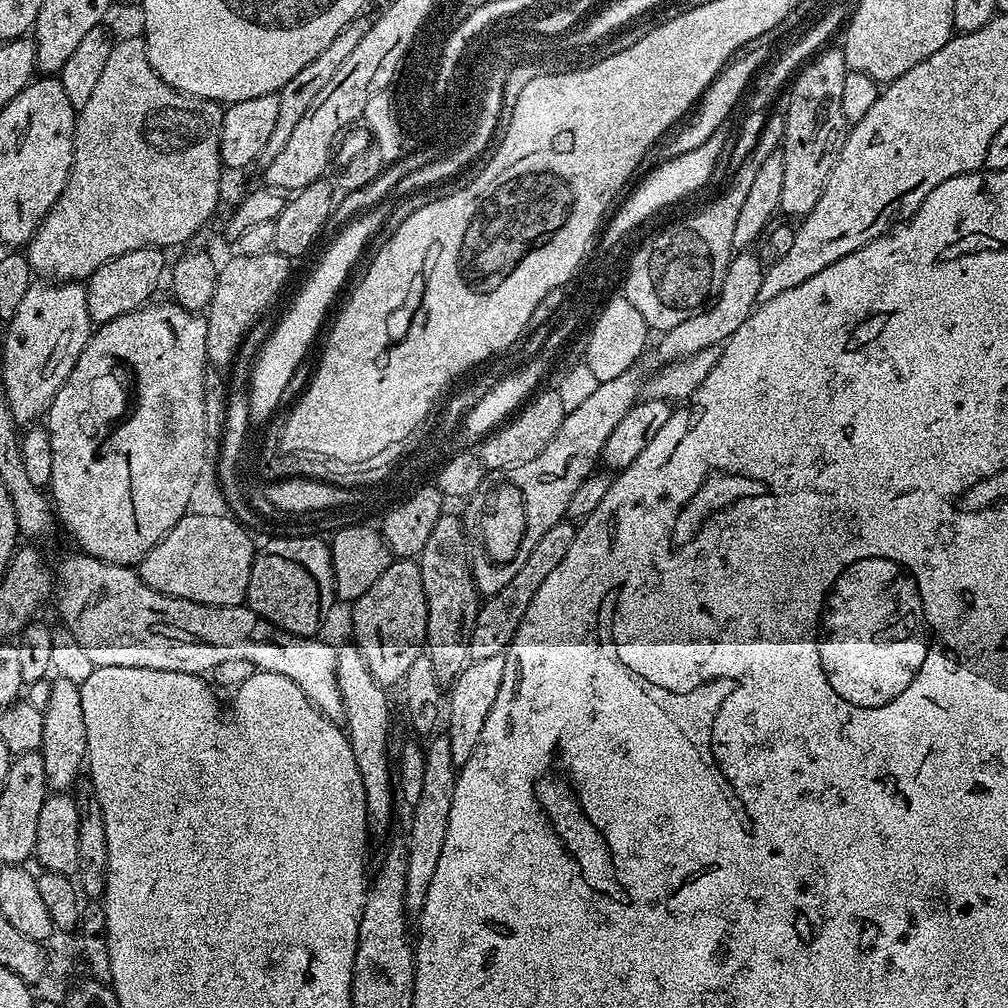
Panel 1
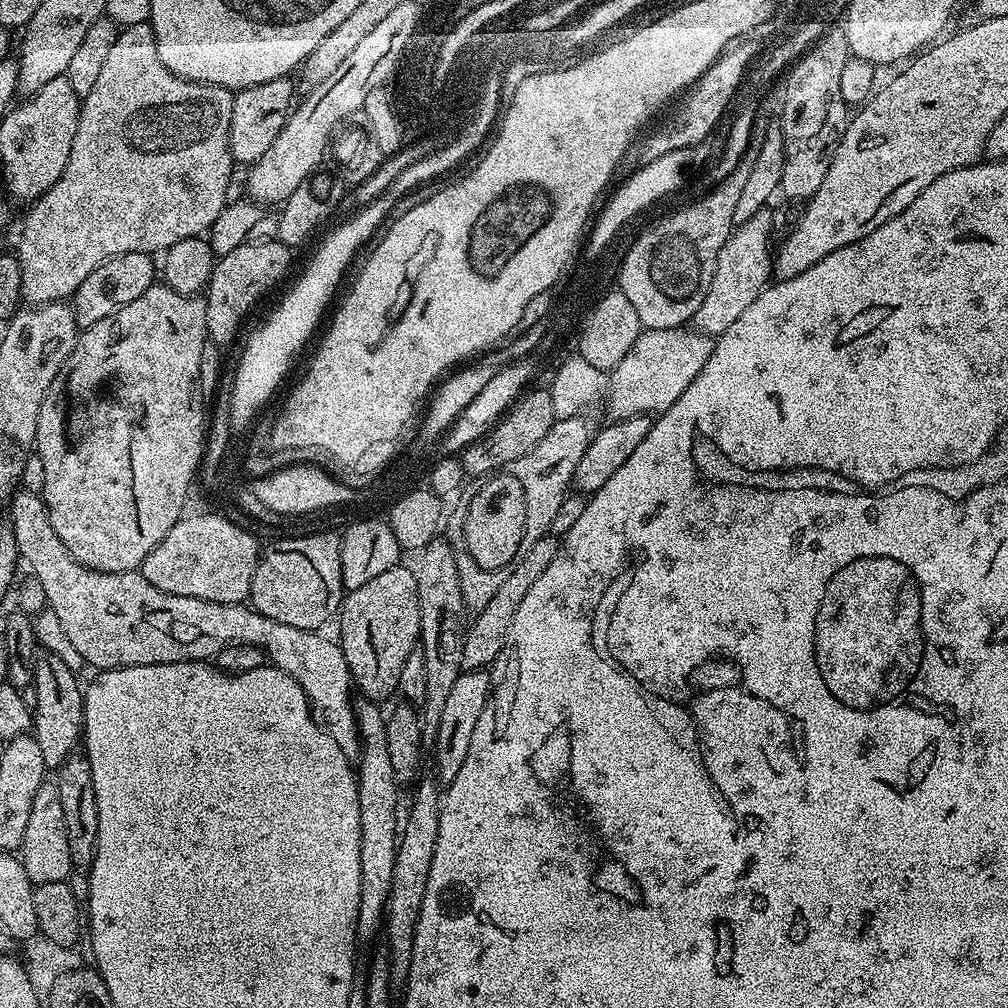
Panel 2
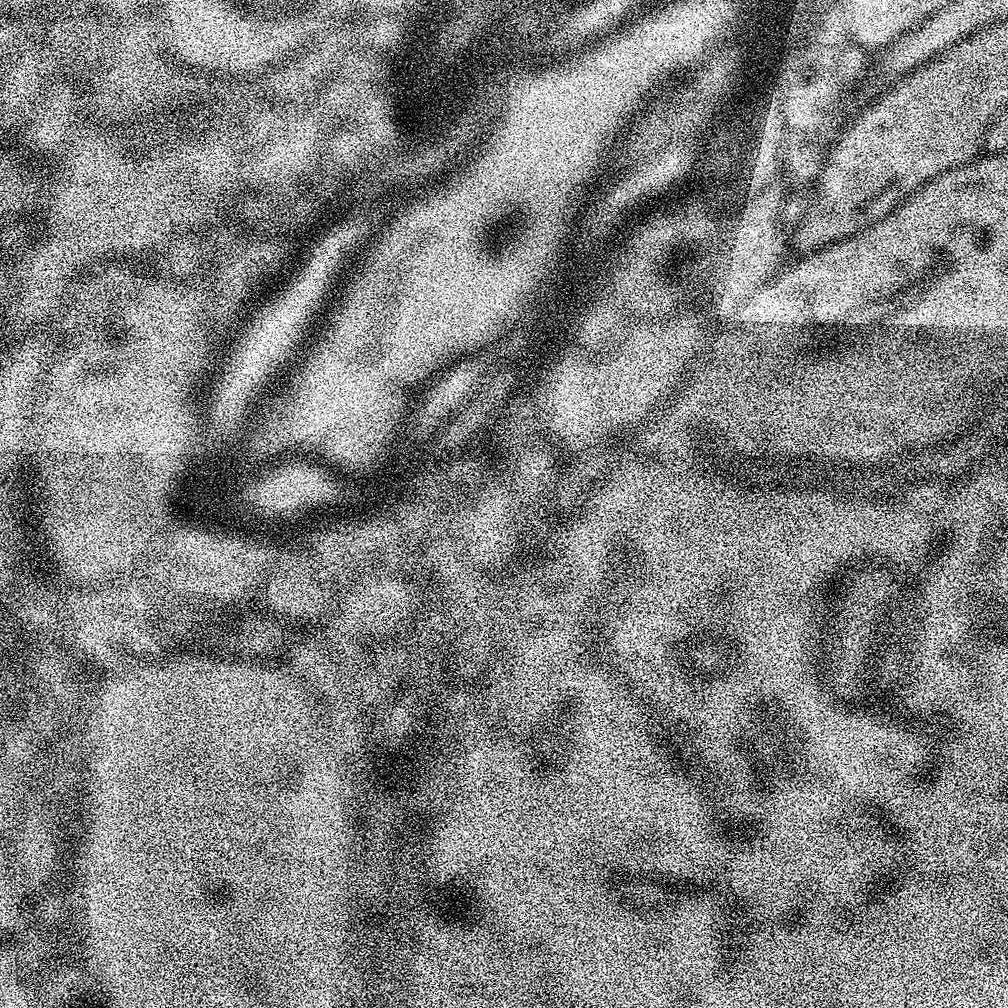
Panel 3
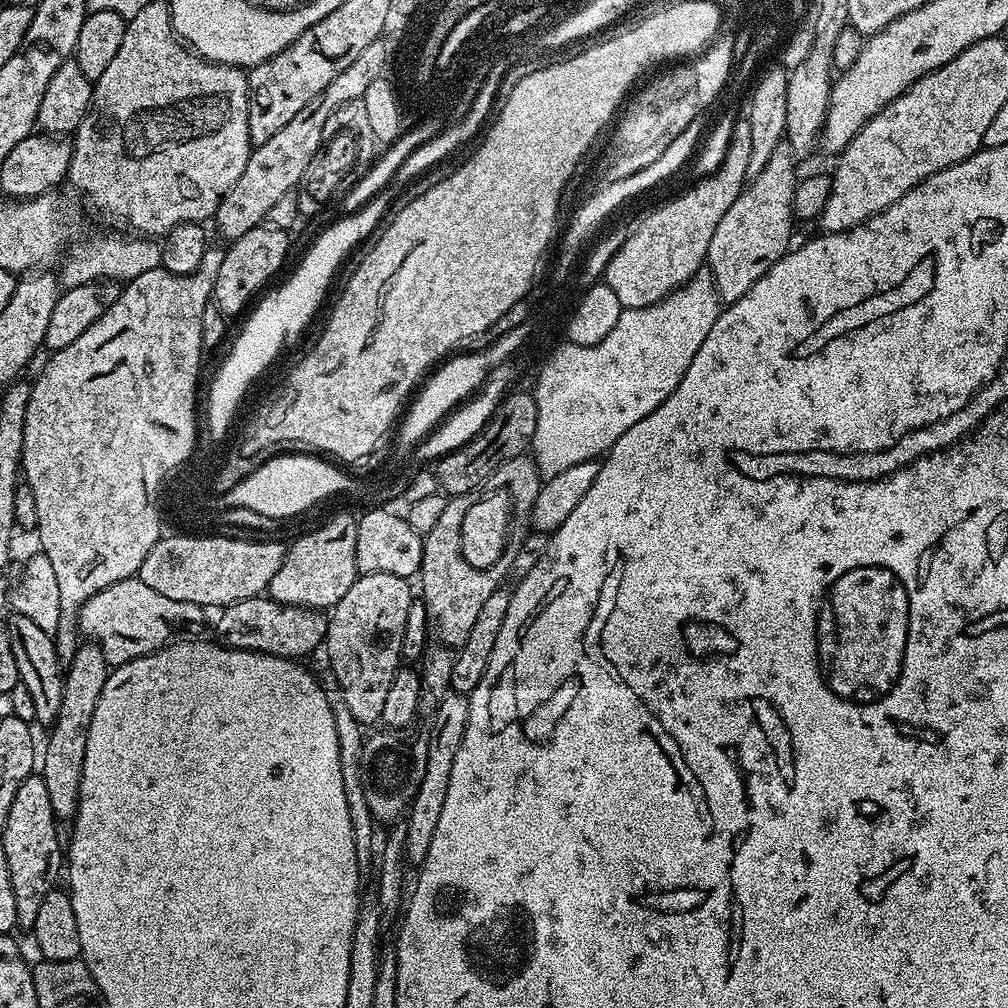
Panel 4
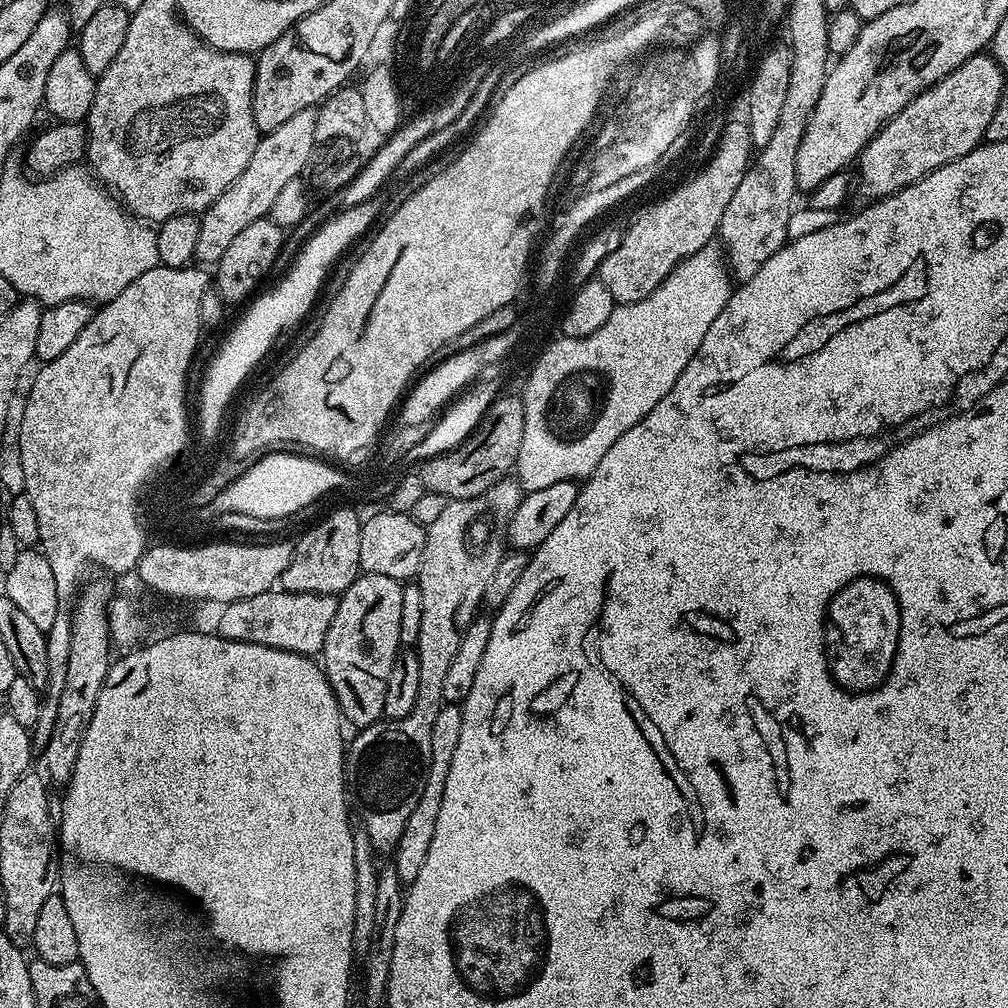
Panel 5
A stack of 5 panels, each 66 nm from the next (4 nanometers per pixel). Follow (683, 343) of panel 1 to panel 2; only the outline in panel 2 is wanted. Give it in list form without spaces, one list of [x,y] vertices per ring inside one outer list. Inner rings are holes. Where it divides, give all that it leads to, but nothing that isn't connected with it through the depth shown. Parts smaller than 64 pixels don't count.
[[[762,211],[750,222],[739,225],[732,235],[726,238],[722,250],[718,250],[718,258],[714,266],[714,278],[710,282],[702,306],[698,306],[698,310],[692,315],[690,321],[691,327],[697,333],[708,338],[720,336],[730,326],[734,326],[734,322],[738,322],[738,318],[742,318],[746,306],[750,306],[750,302],[754,302],[754,298],[758,298],[760,293],[769,287],[768,275],[771,277],[774,272],[774,244],[772,248],[772,220],[768,215],[767,211]]]

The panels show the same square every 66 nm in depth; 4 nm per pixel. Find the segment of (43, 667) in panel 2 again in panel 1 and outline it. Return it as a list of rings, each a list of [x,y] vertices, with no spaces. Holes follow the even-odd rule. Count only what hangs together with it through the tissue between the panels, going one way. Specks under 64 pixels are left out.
[[[53,679],[50,683],[50,702],[46,702],[43,715],[42,740],[38,751],[42,767],[46,769],[46,782],[52,792],[67,793],[81,779],[88,758],[80,685],[64,679]]]

